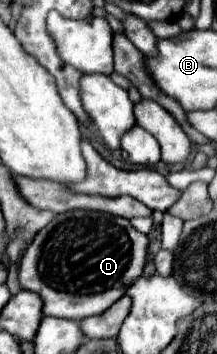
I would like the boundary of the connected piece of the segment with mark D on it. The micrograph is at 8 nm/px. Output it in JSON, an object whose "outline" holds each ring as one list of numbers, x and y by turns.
{"outline":[[66,211,56,215,50,225,40,229,26,249,22,257,22,265,18,271,18,283,26,291,34,291,42,297,42,313,50,317,62,317,62,319,84,319,96,313,106,311,114,301,118,301,130,283,142,275,144,263,146,263,146,247,148,237,144,233,138,233,128,219,98,213,98,211]]}

